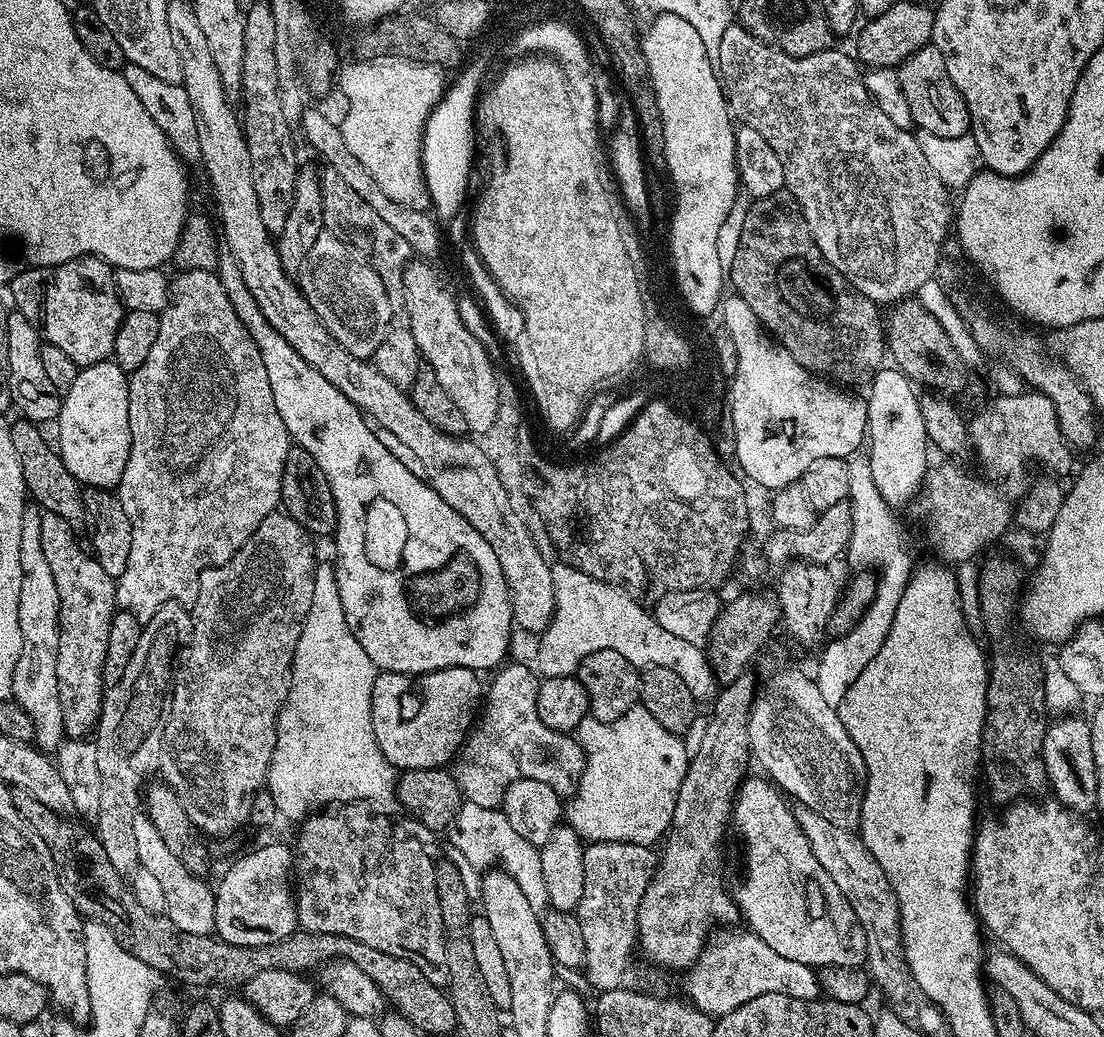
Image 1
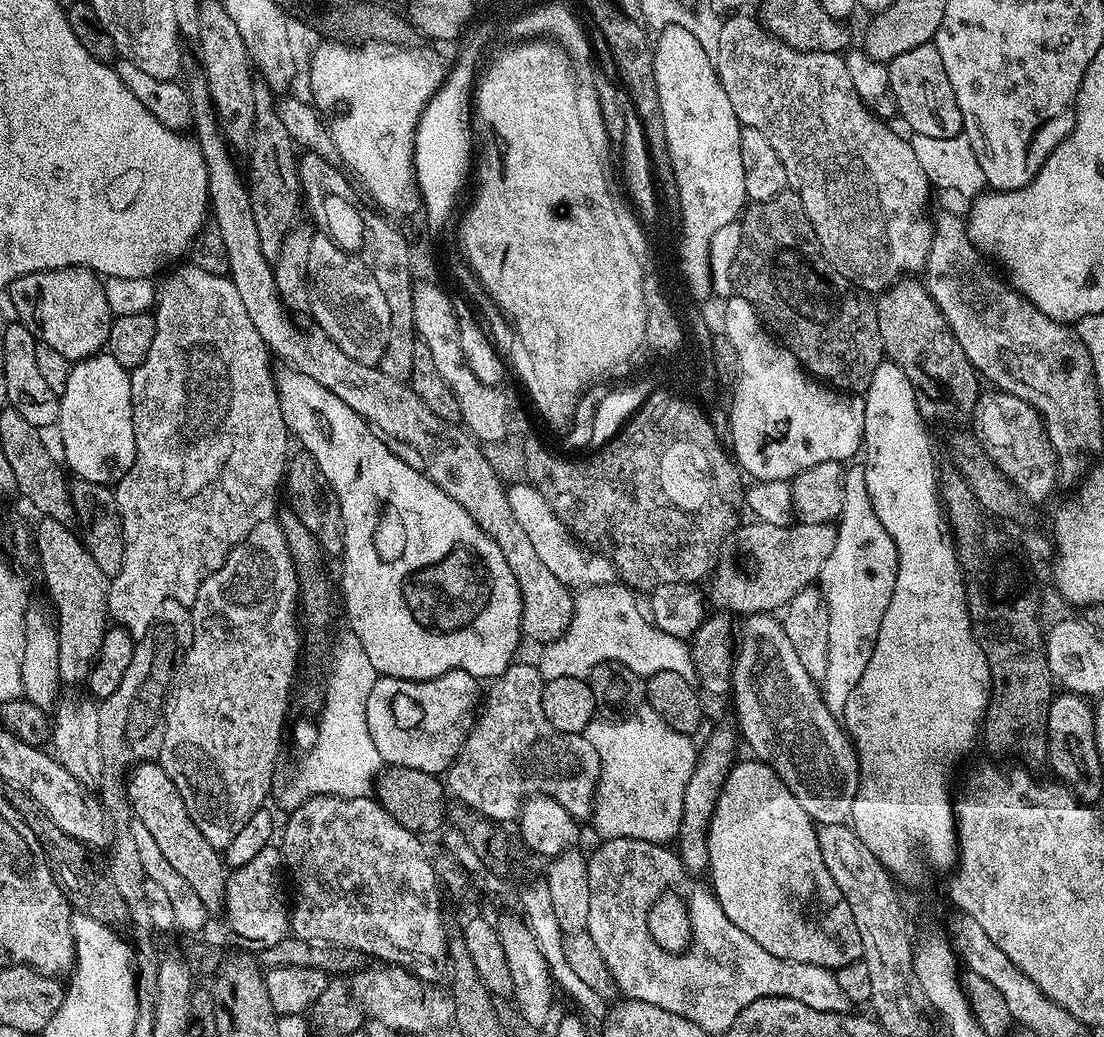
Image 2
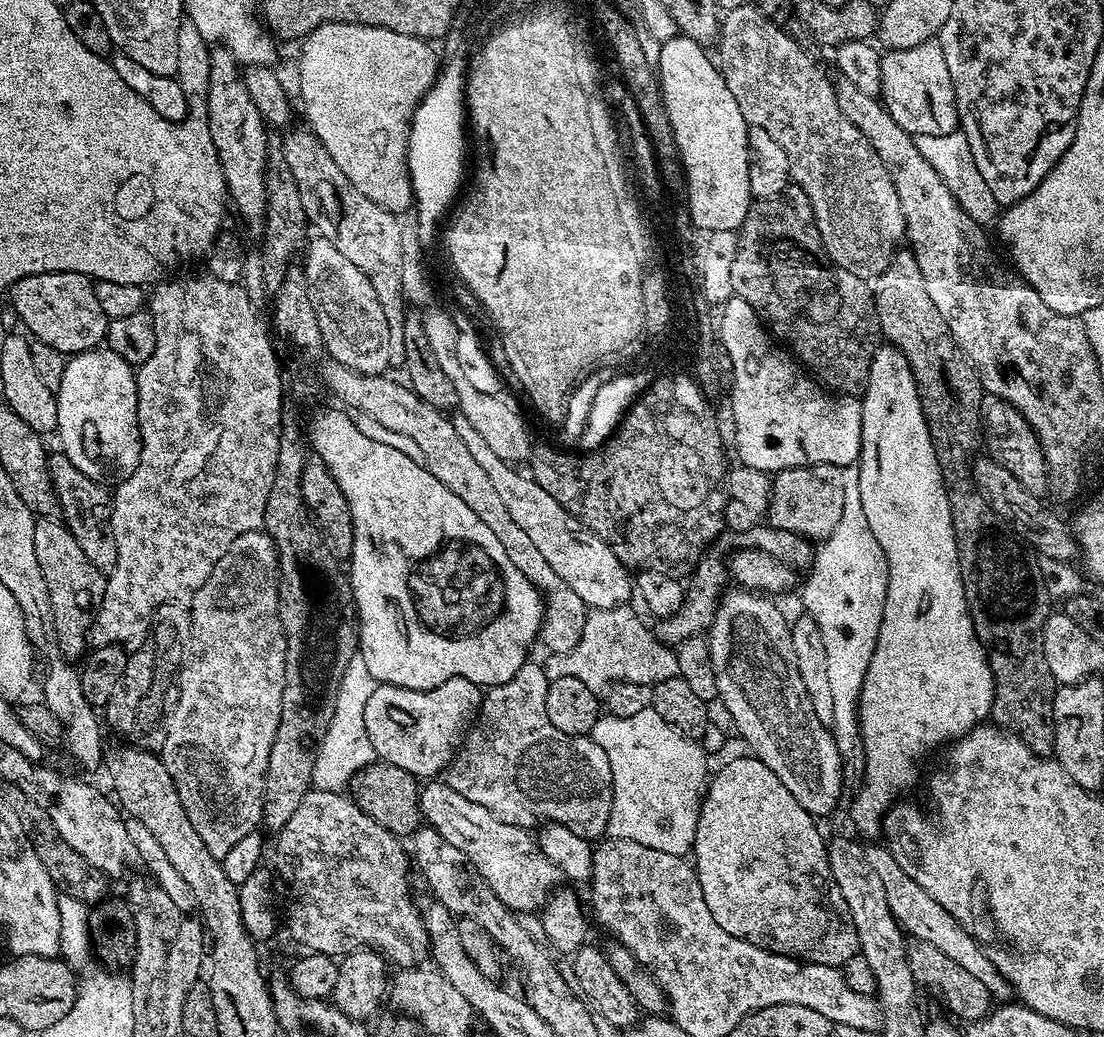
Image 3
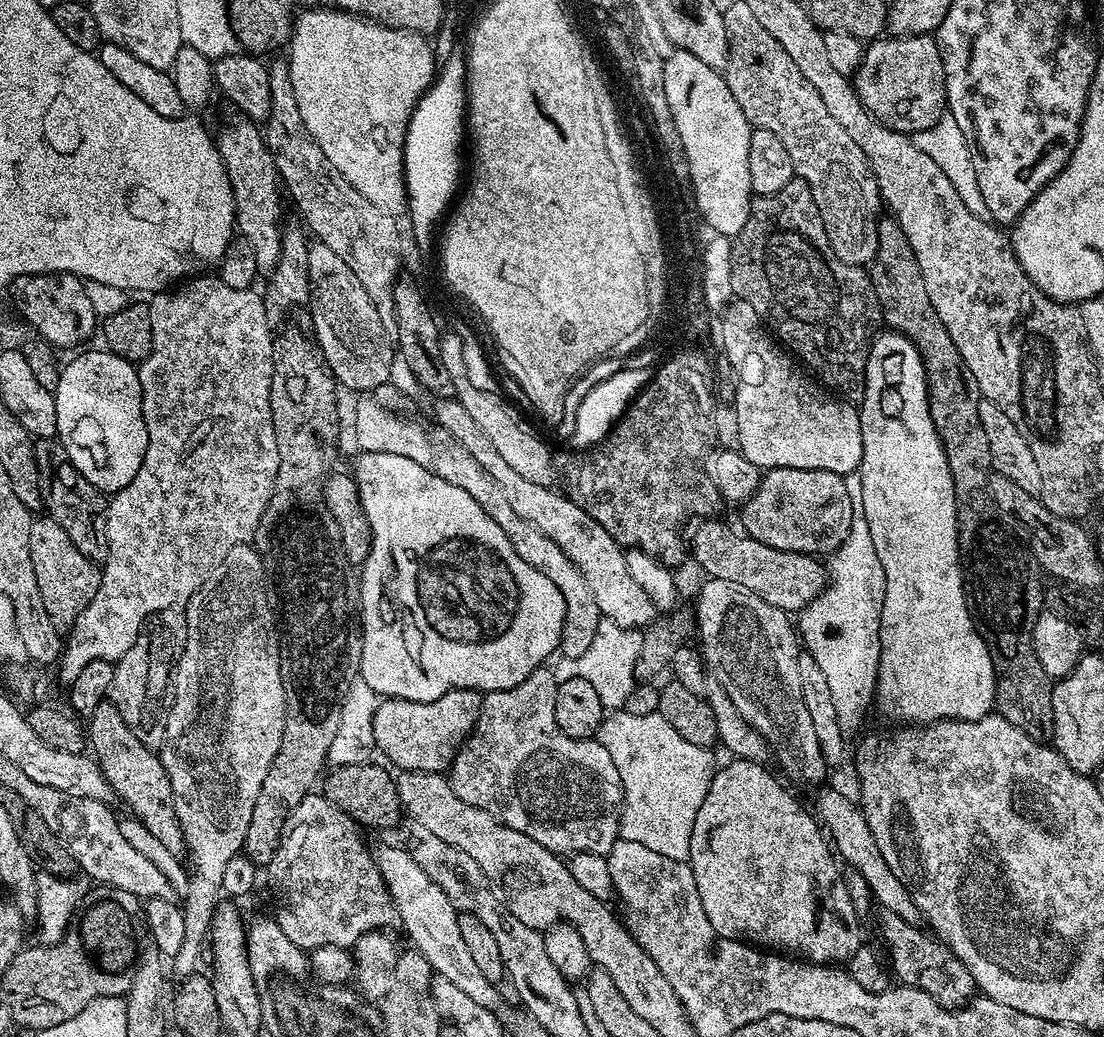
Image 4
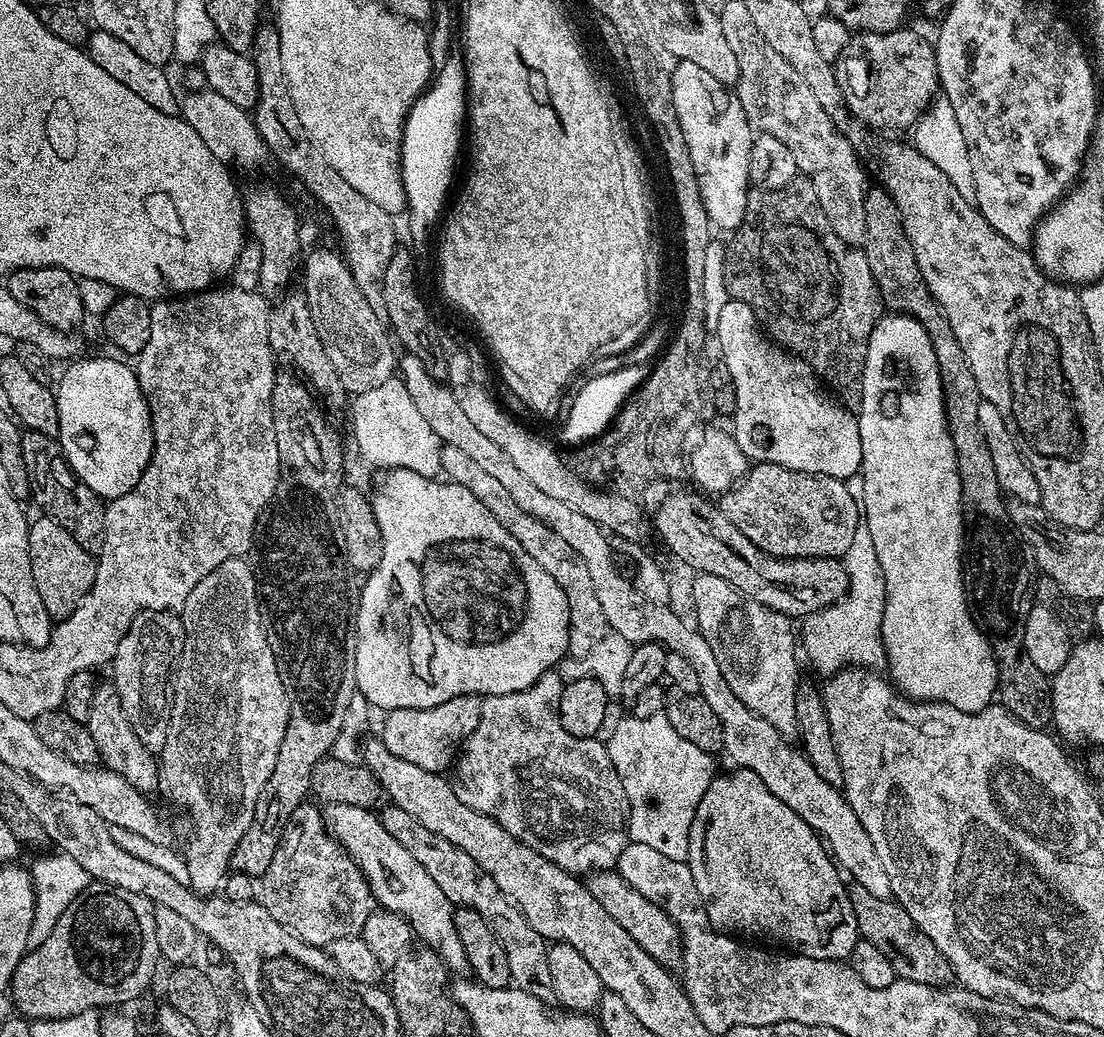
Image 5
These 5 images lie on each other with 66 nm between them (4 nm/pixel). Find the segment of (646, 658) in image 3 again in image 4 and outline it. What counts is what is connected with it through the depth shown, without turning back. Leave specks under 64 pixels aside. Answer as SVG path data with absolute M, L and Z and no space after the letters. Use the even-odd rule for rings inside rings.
M601 619L594 642L586 649L586 654L577 660L561 659L558 672L561 677L577 676L586 678L594 690L598 690L598 698L605 710L623 709L626 698L636 689L636 664L640 661L641 633L634 628L623 628L613 620Z

